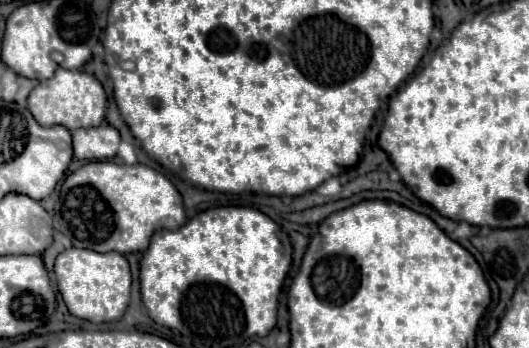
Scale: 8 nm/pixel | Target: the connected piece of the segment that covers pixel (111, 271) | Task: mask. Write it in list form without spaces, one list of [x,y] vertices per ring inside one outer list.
[[[66,249],[56,257],[56,283],[64,297],[68,311],[92,323],[116,321],[124,315],[130,303],[130,265],[128,259],[116,251],[96,253],[90,249]]]

